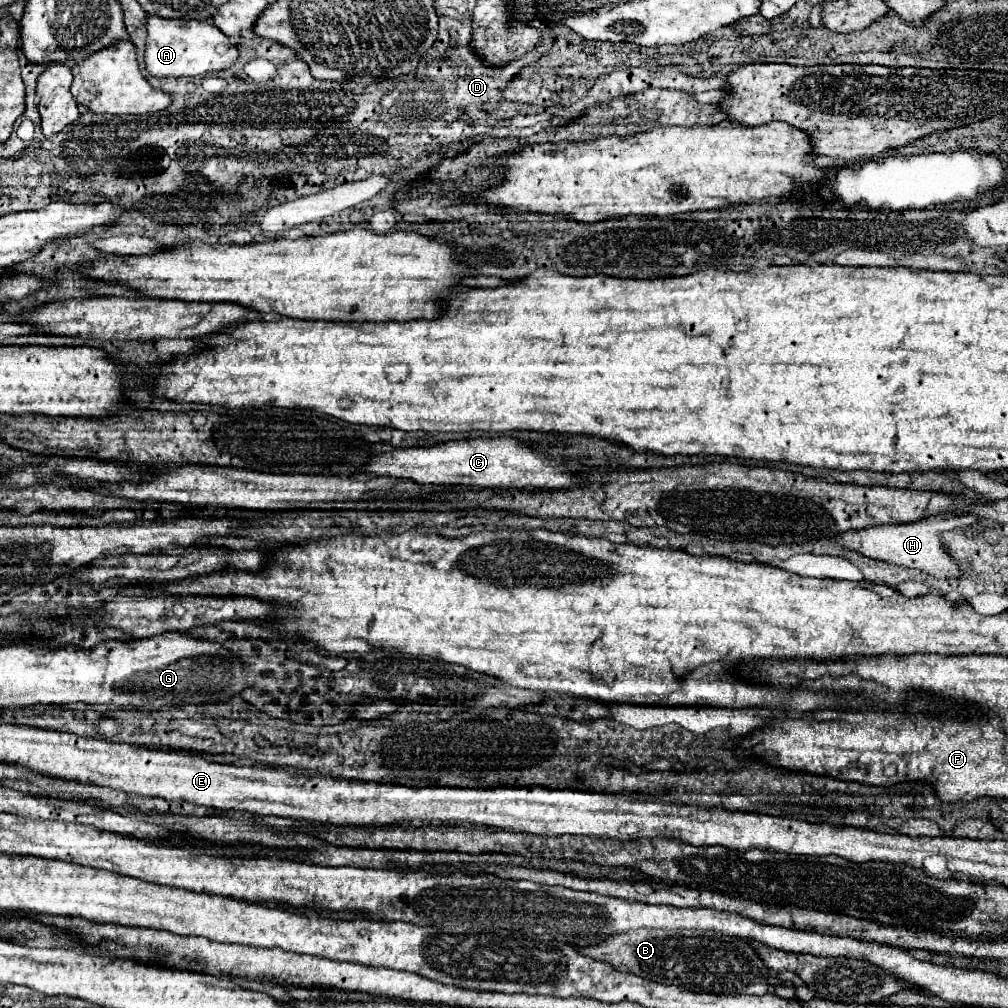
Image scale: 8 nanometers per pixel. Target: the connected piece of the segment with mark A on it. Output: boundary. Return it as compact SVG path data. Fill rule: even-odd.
M146 16L146 52L144 66L152 76L202 76L230 68L238 58L238 48L230 44L214 24L200 20L172 20Z

